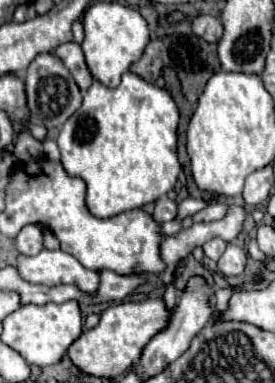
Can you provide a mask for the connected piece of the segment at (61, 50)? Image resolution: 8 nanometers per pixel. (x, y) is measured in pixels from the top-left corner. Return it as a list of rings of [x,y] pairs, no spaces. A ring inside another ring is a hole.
[[[75,41],[61,43],[53,51],[53,55],[63,61],[63,65],[69,69],[69,73],[73,75],[73,79],[79,83],[81,91],[85,91],[91,85],[93,77],[87,71],[87,65],[85,65],[85,59],[83,59],[83,51],[81,51],[81,45],[79,43],[75,43]]]

